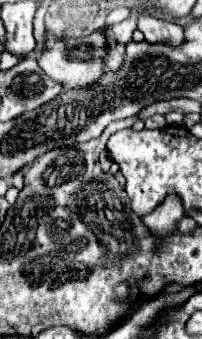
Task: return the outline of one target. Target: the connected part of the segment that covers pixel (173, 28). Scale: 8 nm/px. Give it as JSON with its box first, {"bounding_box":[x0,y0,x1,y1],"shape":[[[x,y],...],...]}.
{"bounding_box":[138,17,184,45],"shape":[[[138,17],[138,29],[144,33],[146,41],[150,43],[170,43],[170,45],[180,45],[184,41],[184,29],[176,23],[168,23],[162,19],[154,17]]]}

